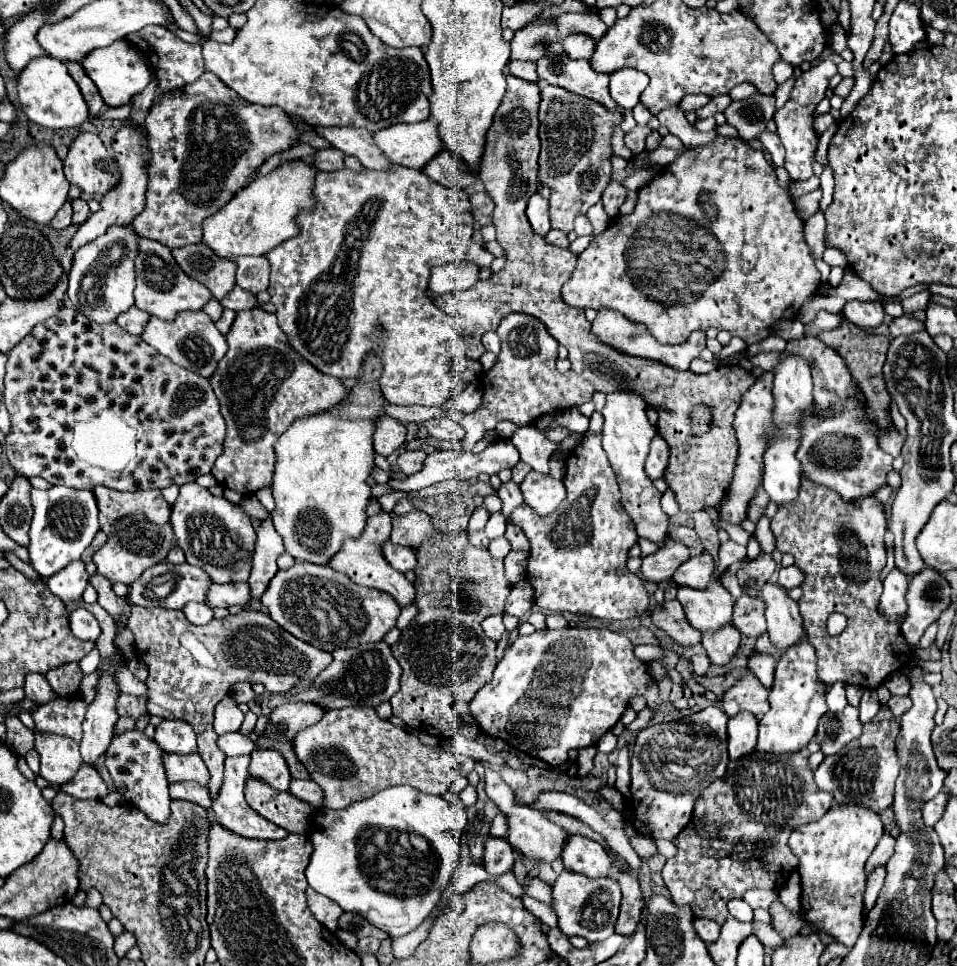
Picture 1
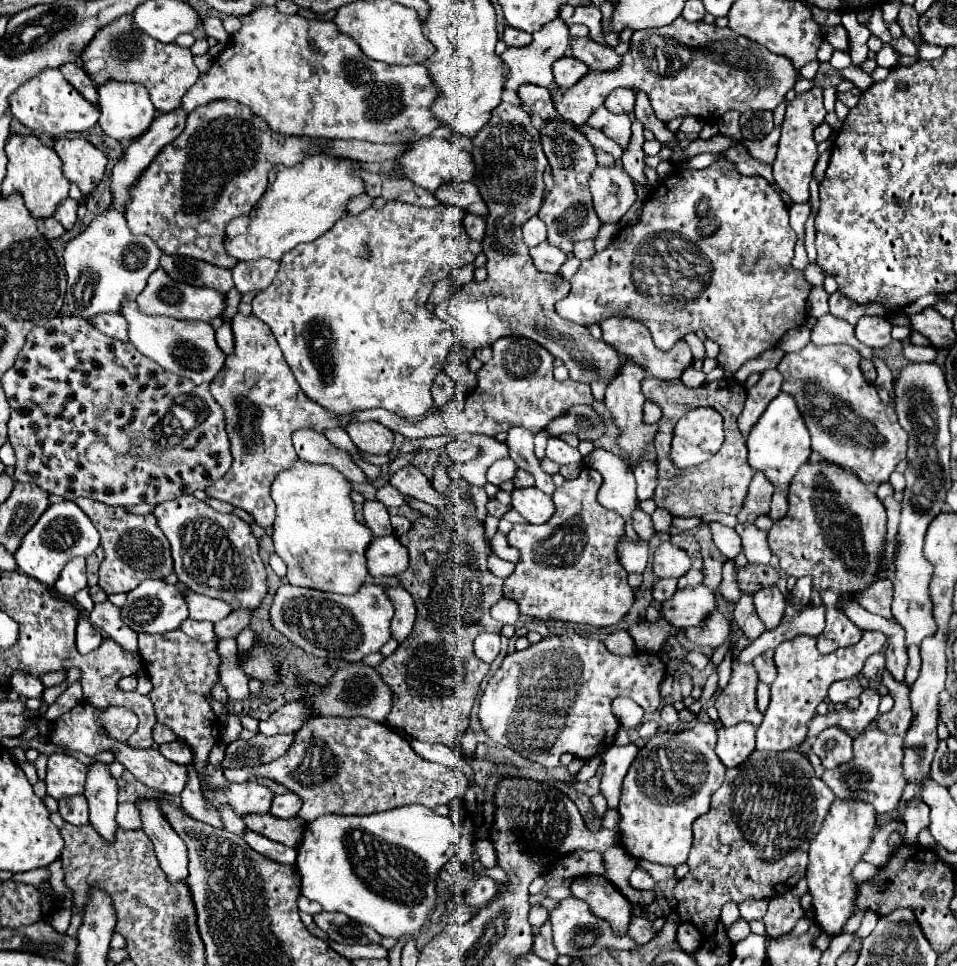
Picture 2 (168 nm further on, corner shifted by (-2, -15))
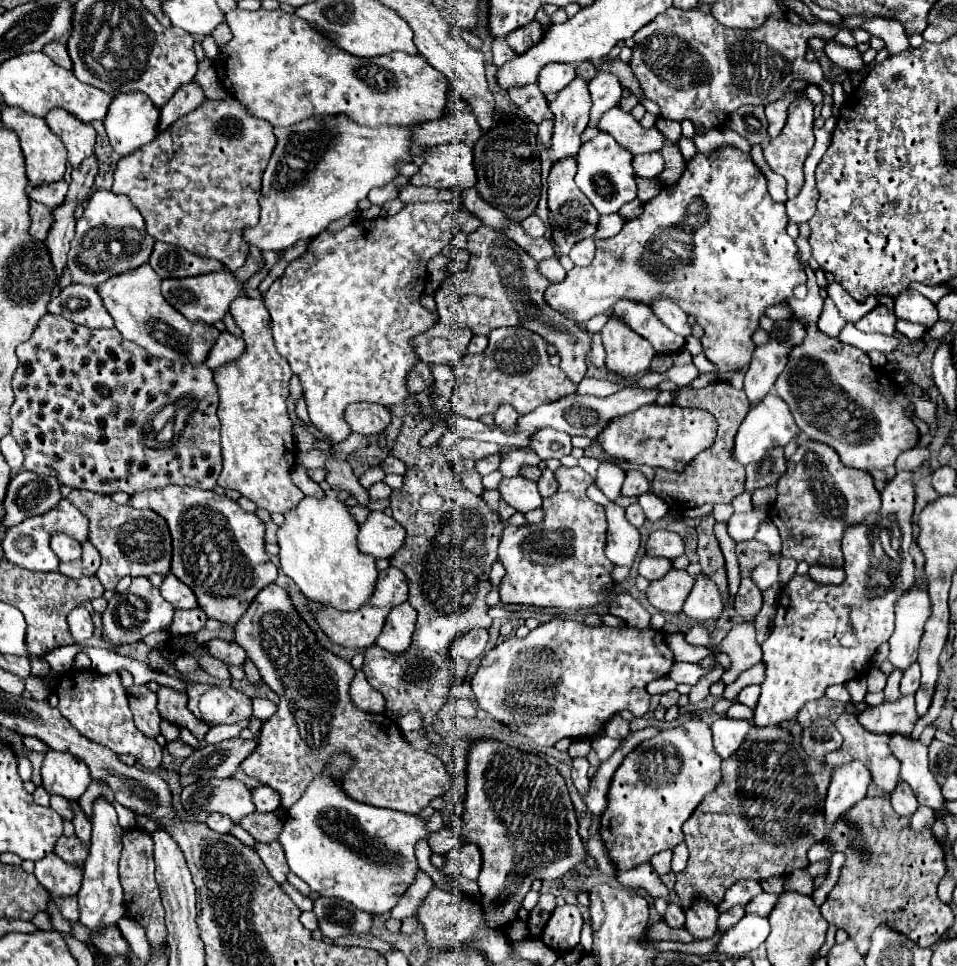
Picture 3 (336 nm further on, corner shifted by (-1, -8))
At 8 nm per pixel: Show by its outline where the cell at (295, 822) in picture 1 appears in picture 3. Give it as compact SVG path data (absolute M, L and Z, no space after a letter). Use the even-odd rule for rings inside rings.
M276 810L276 812L268 812L268 814L252 812L244 820L240 820L240 826L248 834L252 834L256 842L270 844L270 842L278 840L278 836L280 836L282 818L284 818L284 810Z

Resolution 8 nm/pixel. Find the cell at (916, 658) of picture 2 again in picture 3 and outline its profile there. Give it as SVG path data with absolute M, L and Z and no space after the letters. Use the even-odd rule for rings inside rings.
M912 664L908 668L908 672L904 672L902 676L902 682L900 682L900 692L902 694L914 694L920 686L920 666L918 664Z

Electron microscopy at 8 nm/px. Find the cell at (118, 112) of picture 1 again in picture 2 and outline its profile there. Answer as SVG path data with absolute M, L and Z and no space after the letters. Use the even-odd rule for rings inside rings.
M275 5L255 9L253 13L245 15L245 19L241 19L241 23L243 23L243 27L239 29L239 33L235 33L231 37L227 49L215 59L211 69L207 73L203 73L199 77L199 81L193 85L193 89L189 89L187 95L181 99L181 107L187 113L191 113L195 107L211 103L215 99L231 99L231 101L247 105L255 115L265 119L273 131L279 131L283 135L325 137L325 139L361 139L361 141L371 141L371 143L411 143L411 141L431 135L433 129L439 127L439 121L429 111L431 103L437 97L437 91L433 87L433 81L431 81L425 65L403 65L401 67L401 65L387 65L381 61L373 61L367 55L361 55L361 49L357 47L357 43L353 43L353 39L349 39L349 35L341 35L341 31L337 31L337 27L333 27L333 21L305 19L301 15L285 15L285 13L279 13L279 9Z

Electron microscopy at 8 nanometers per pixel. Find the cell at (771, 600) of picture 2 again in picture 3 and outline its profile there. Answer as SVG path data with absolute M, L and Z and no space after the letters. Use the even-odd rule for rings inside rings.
M768 560L768 564L760 564L752 570L752 580L756 582L756 586L764 592L766 588L770 588L774 582L778 582L778 562L776 560Z

